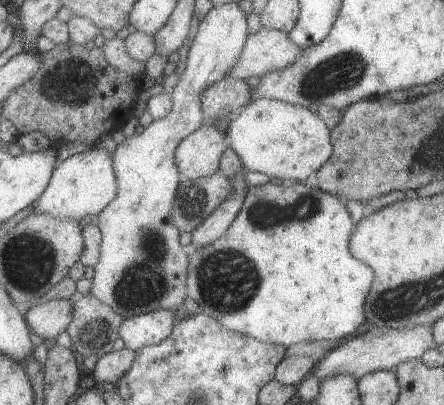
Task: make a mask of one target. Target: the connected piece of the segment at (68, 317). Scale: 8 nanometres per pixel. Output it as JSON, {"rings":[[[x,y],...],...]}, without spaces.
{"rings":[[[77,298],[41,301],[26,314],[26,319],[43,339],[55,340],[71,326],[76,302]]]}

